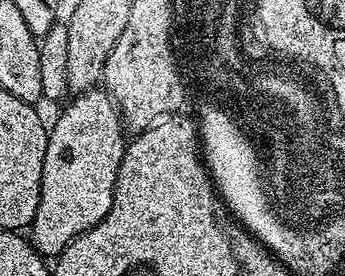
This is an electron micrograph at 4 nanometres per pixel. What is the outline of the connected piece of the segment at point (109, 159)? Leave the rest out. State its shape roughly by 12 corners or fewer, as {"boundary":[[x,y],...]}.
{"boundary":[[103,88],[51,123],[32,247],[110,212],[126,131]]}

